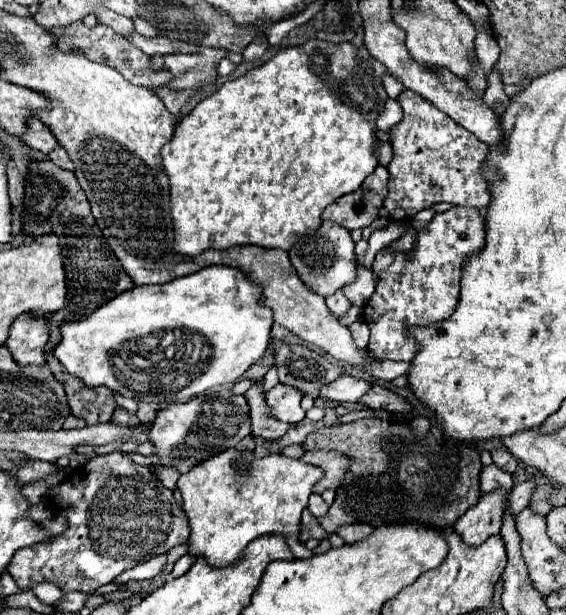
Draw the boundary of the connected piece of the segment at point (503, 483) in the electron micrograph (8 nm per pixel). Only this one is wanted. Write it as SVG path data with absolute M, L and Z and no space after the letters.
M488 465L488 467L482 469L482 473L480 473L480 489L482 489L482 495L492 493L494 489L504 489L504 491L508 491L508 495L506 495L506 499L508 499L510 493L512 493L512 487L514 487L514 483L512 483L510 473L502 471L496 465Z

